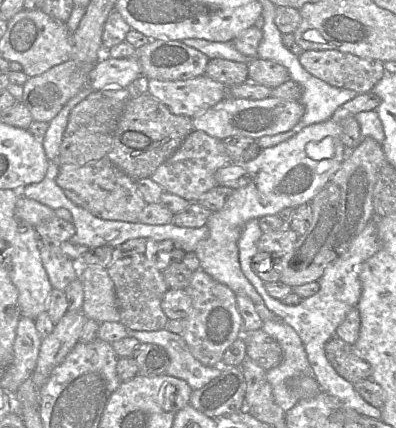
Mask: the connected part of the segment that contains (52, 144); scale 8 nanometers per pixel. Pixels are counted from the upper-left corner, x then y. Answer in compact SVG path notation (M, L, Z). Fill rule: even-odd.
M86 86L78 94L72 97L64 105L61 111L48 123L48 128L42 144L50 162L57 161L62 138L72 109L91 92L93 92L93 90Z

